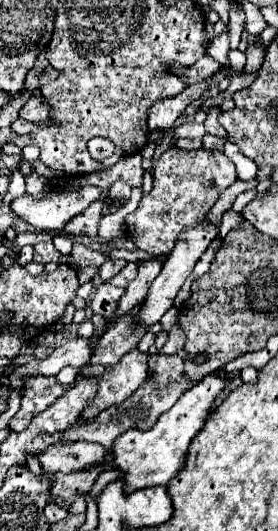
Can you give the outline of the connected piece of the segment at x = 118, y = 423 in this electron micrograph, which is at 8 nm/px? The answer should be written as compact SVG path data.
M151 354L149 356L149 378L143 386L139 386L131 398L127 398L121 406L111 406L107 410L103 410L95 420L83 424L83 422L73 422L65 432L63 432L63 440L85 440L85 442L97 442L103 448L111 448L113 440L117 436L121 436L125 430L137 428L137 430L149 430L149 426L153 426L153 422L157 422L157 418L169 410L177 398L189 390L195 382L189 382L185 378L185 368L183 368L183 360L173 354L173 356L163 356L163 354Z

